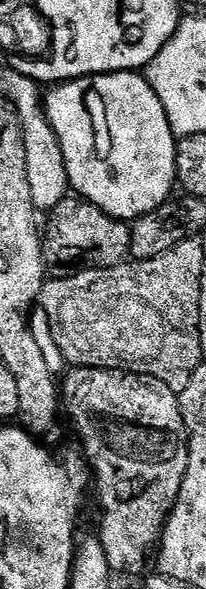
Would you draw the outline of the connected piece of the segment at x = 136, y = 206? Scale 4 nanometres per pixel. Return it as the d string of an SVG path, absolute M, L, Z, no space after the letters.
M135 70L130 72L106 72L100 76L83 76L80 80L60 82L54 85L48 92L51 93L48 96L46 93L45 111L59 139L61 154L63 155L65 170L67 171L67 183L73 189L76 197L88 200L93 206L105 210L105 214L109 214L113 218L128 222L133 222L137 217L157 210L157 206L161 206L172 199L173 192L171 192L171 187L174 189L177 184L175 178L175 146L177 137L169 126L169 118L165 114L165 106L161 106L161 98L157 98L157 94L153 94L153 86L149 86L146 75L140 74Z

